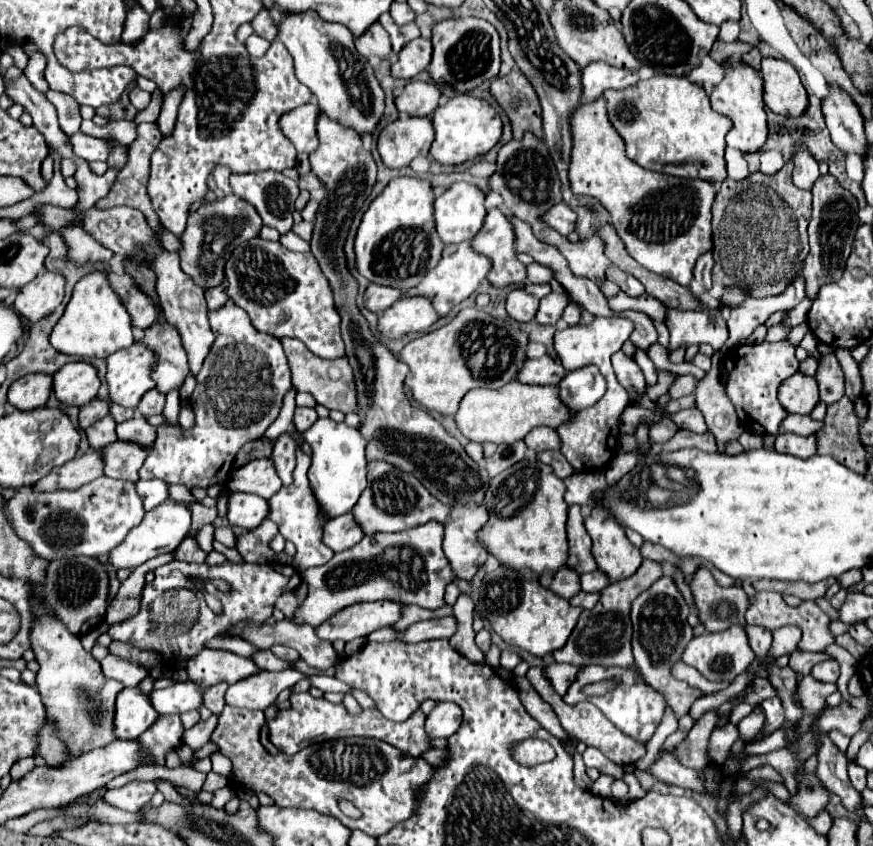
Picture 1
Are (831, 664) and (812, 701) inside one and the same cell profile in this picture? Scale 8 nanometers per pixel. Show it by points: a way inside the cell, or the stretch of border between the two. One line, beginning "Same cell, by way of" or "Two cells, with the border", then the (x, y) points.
Two cells, with the border (811, 674), (815, 679), (818, 679), (819, 681), (824, 681), (827, 683), (836, 683)

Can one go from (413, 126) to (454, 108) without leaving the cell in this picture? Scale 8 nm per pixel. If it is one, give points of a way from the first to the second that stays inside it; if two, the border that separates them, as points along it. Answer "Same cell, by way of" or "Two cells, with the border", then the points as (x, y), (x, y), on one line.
Two cells, with the border (430, 156), (429, 151), (435, 138), (435, 132), (434, 127), (432, 126), (431, 118)

